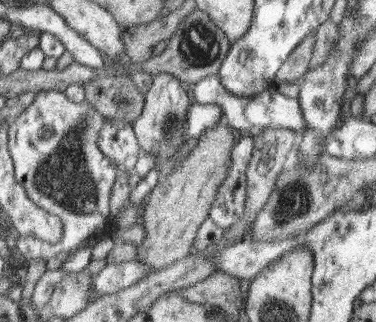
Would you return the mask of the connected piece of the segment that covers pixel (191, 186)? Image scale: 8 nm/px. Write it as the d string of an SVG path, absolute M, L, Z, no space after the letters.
M218 121L214 128L204 132L199 138L198 147L194 148L182 160L182 164L172 174L168 174L168 176L160 180L159 184L151 190L151 195L142 206L143 214L140 217L139 225L143 226L147 233L144 242L137 247L136 259L149 264L148 268L150 270L159 271L164 267L169 267L172 263L193 252L199 228L204 220L210 216L211 206L215 203L215 197L217 196L216 193L220 191L220 187L228 177L232 148L234 148L234 134L230 130L230 125Z

